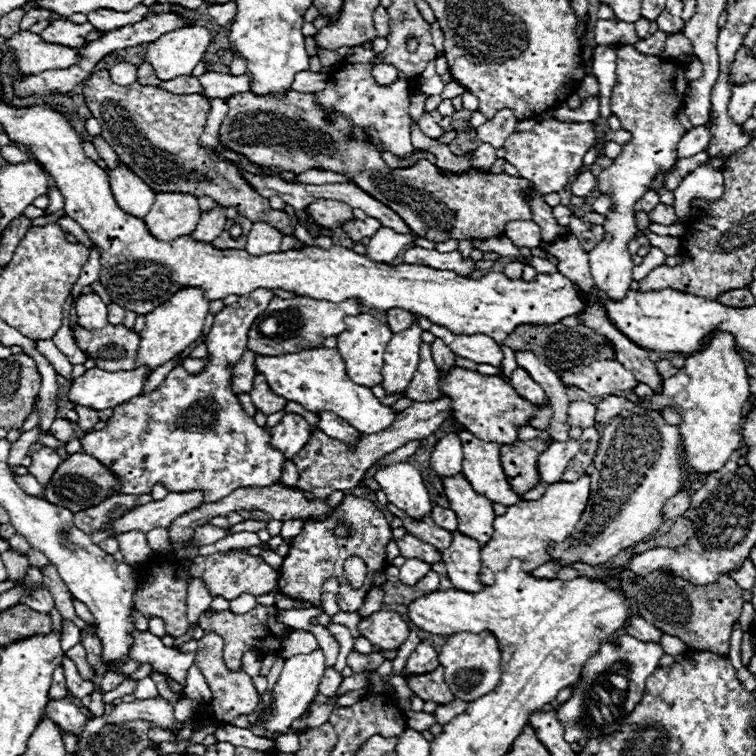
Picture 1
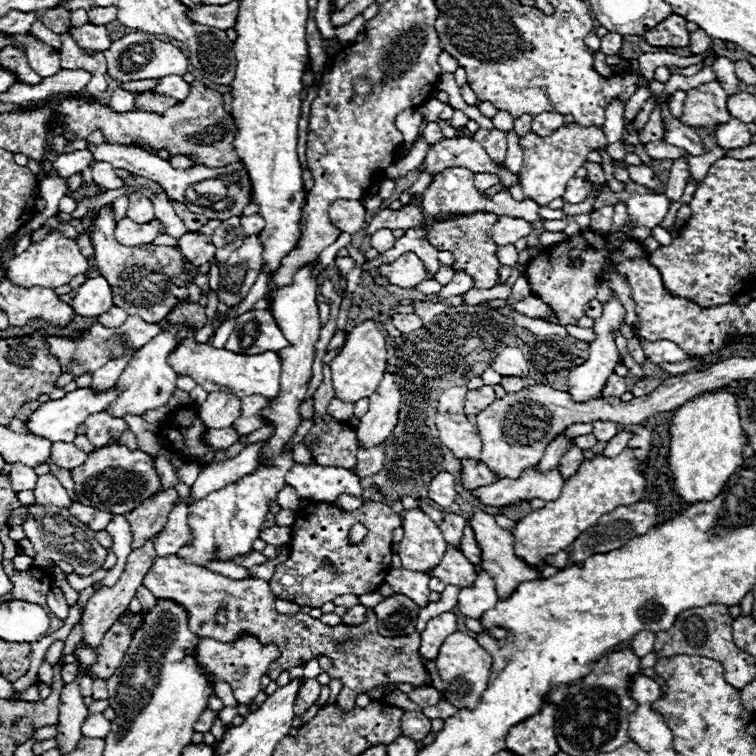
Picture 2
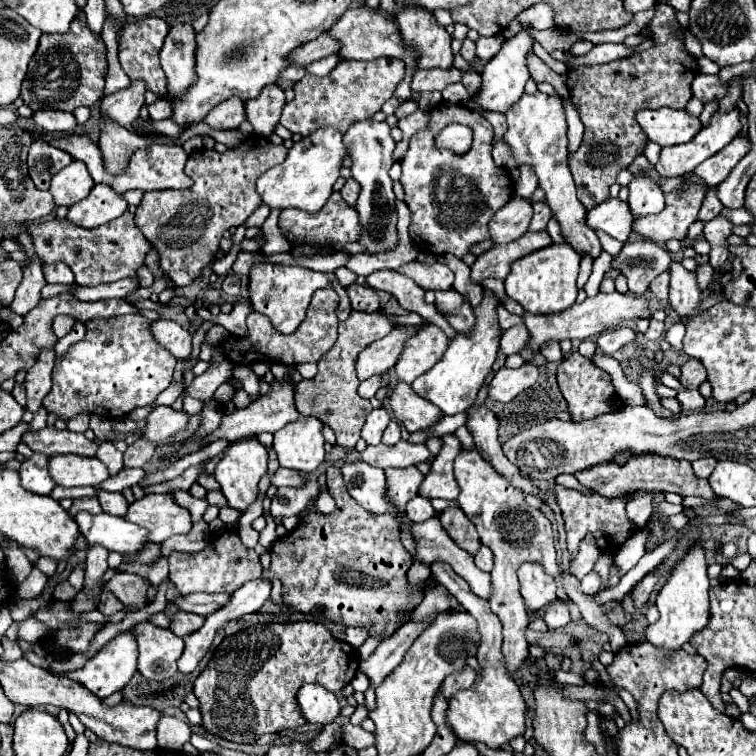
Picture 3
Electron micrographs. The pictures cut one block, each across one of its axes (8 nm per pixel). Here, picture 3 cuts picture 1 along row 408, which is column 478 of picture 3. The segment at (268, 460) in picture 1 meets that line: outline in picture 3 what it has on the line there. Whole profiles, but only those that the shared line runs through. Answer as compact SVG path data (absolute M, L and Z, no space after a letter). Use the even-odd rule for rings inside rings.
M440 102L436 108L430 110L430 120L428 126L420 132L416 132L410 138L410 148L406 152L406 156L402 158L402 176L400 176L400 184L404 188L404 202L412 212L410 218L410 238L416 244L416 248L420 252L428 252L428 254L454 254L458 258L466 256L470 252L470 248L486 238L490 238L490 230L488 230L488 222L492 220L492 216L508 204L508 200L514 194L514 180L510 178L508 170L500 168L494 164L492 160L492 138L494 138L494 130L490 126L490 122L478 114L468 110L464 104L452 104L452 102ZM448 124L466 124L472 128L474 132L474 142L472 148L466 154L454 154L450 150L440 150L434 146L434 138L436 134L448 126Z

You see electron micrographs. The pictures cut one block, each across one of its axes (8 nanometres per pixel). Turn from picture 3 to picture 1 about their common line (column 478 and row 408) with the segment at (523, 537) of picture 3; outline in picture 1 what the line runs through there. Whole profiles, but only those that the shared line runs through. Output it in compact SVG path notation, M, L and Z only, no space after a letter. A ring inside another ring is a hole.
M454 368L450 376L440 374L440 392L444 396L450 396L454 416L462 426L466 426L468 432L472 432L480 440L496 442L500 446L518 442L518 430L530 424L536 408L534 402L516 394L516 390L506 380L498 376L482 376L478 372L462 368Z

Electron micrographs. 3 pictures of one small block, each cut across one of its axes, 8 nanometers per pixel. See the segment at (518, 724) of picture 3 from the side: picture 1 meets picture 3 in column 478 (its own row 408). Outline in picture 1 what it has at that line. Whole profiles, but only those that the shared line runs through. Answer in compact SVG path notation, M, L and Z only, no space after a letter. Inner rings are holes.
M716 332L710 338L712 342L704 350L690 356L674 376L662 382L660 394L652 394L650 402L640 398L640 404L648 410L662 414L668 406L682 416L678 428L684 446L684 460L702 474L718 472L730 454L742 446L742 406L750 398L746 366L736 352L732 334ZM608 396L600 404L596 404L596 422L610 422L612 416L618 416L622 410L634 408L636 404L630 402L626 396Z

